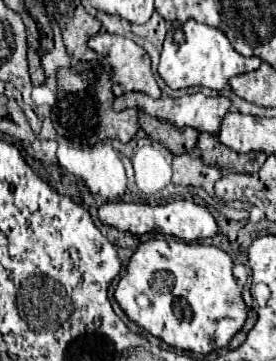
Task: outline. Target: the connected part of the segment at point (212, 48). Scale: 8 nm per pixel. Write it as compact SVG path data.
M189 19L185 23L175 21L169 25L157 71L171 89L199 85L213 91L221 91L231 77L255 71L259 65L259 57L243 57L241 53L237 53L221 29Z

